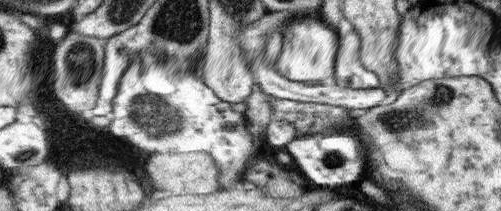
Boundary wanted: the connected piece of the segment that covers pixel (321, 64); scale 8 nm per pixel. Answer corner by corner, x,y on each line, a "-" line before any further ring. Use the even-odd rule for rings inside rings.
320,16
294,18
284,23
280,44
280,54
276,58
274,66
279,66
282,76
290,81
309,84
311,81
321,81
327,77
333,77
336,51
334,43
336,31
332,30

